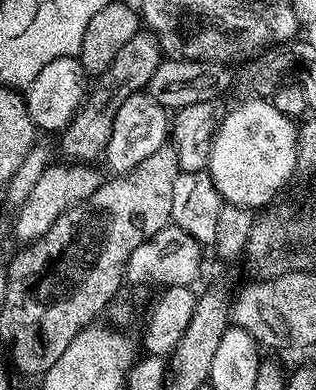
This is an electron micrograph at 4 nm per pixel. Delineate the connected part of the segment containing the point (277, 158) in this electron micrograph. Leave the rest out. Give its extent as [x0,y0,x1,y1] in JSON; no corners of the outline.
[207,98,298,210]

